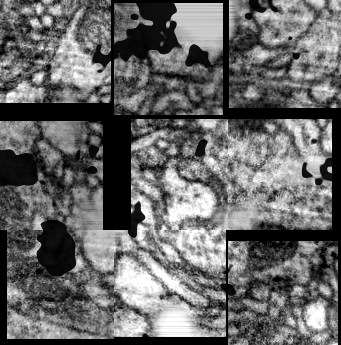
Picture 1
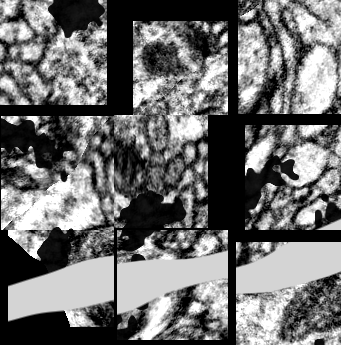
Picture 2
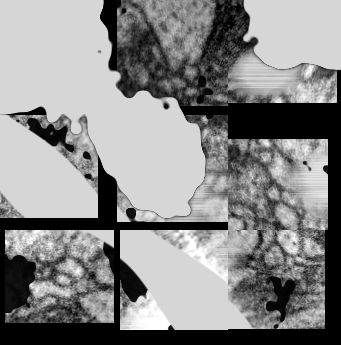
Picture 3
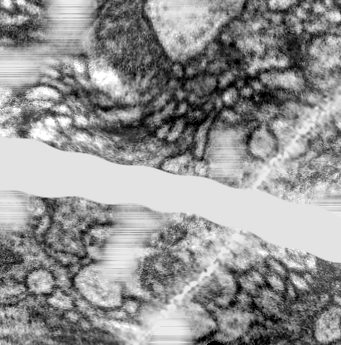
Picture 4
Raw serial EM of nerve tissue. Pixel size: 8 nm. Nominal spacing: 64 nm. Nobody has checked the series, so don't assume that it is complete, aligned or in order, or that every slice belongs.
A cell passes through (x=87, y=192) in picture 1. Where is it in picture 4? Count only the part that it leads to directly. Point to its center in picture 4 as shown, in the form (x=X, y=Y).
(x=101, y=234)

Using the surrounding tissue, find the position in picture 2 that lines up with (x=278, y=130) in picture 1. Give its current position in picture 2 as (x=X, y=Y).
(x=41, y=86)

